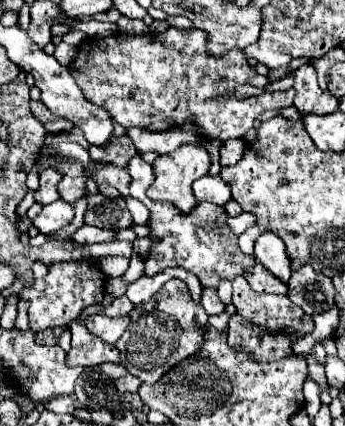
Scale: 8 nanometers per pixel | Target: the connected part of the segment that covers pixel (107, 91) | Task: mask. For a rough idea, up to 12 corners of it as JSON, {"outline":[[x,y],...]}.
{"outline":[[206,32],[84,40],[68,70],[126,128],[244,138],[256,76]]}

